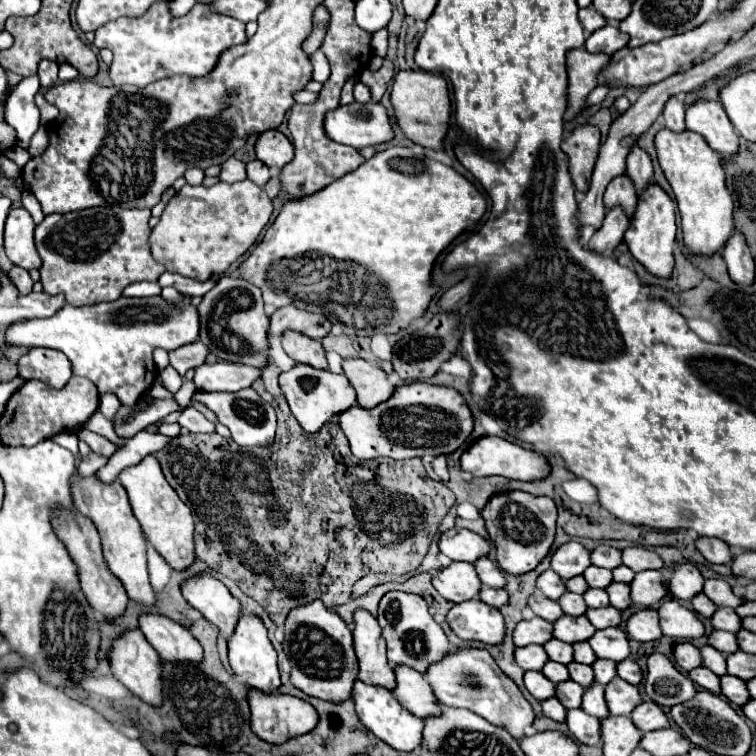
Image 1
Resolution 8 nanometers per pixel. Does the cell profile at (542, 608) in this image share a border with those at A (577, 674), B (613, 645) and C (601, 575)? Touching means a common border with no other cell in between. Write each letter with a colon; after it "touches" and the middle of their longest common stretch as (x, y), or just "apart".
A: apart
B: apart
C: apart

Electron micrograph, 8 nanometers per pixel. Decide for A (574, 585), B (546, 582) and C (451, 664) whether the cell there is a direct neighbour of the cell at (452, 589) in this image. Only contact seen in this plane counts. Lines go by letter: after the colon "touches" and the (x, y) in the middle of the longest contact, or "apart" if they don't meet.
A: apart
B: apart
C: apart

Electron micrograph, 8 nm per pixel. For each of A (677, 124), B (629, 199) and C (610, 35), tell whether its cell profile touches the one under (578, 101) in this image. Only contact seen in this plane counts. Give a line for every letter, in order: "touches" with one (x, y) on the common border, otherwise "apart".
A: apart
B: apart
C: touches (595, 52)

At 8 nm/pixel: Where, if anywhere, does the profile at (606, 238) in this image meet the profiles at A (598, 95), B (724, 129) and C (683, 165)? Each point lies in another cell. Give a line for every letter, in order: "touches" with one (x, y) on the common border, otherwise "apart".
A: apart
B: apart
C: apart

